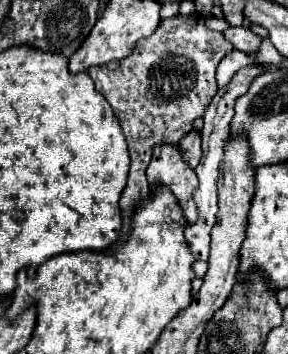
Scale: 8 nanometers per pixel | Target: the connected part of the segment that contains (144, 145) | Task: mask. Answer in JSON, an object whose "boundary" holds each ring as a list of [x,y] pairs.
{"boundary":[[[175,16],[161,20],[157,30],[149,38],[139,40],[135,50],[127,58],[87,70],[87,74],[95,82],[95,88],[113,106],[131,154],[129,180],[119,202],[123,224],[127,226],[121,228],[121,238],[117,240],[117,244],[127,242],[133,212],[139,202],[149,198],[145,170],[151,162],[153,146],[179,142],[193,130],[193,120],[205,114],[211,98],[219,90],[215,80],[217,64],[231,50],[233,46],[221,32],[213,32],[205,26],[203,16]]]}

